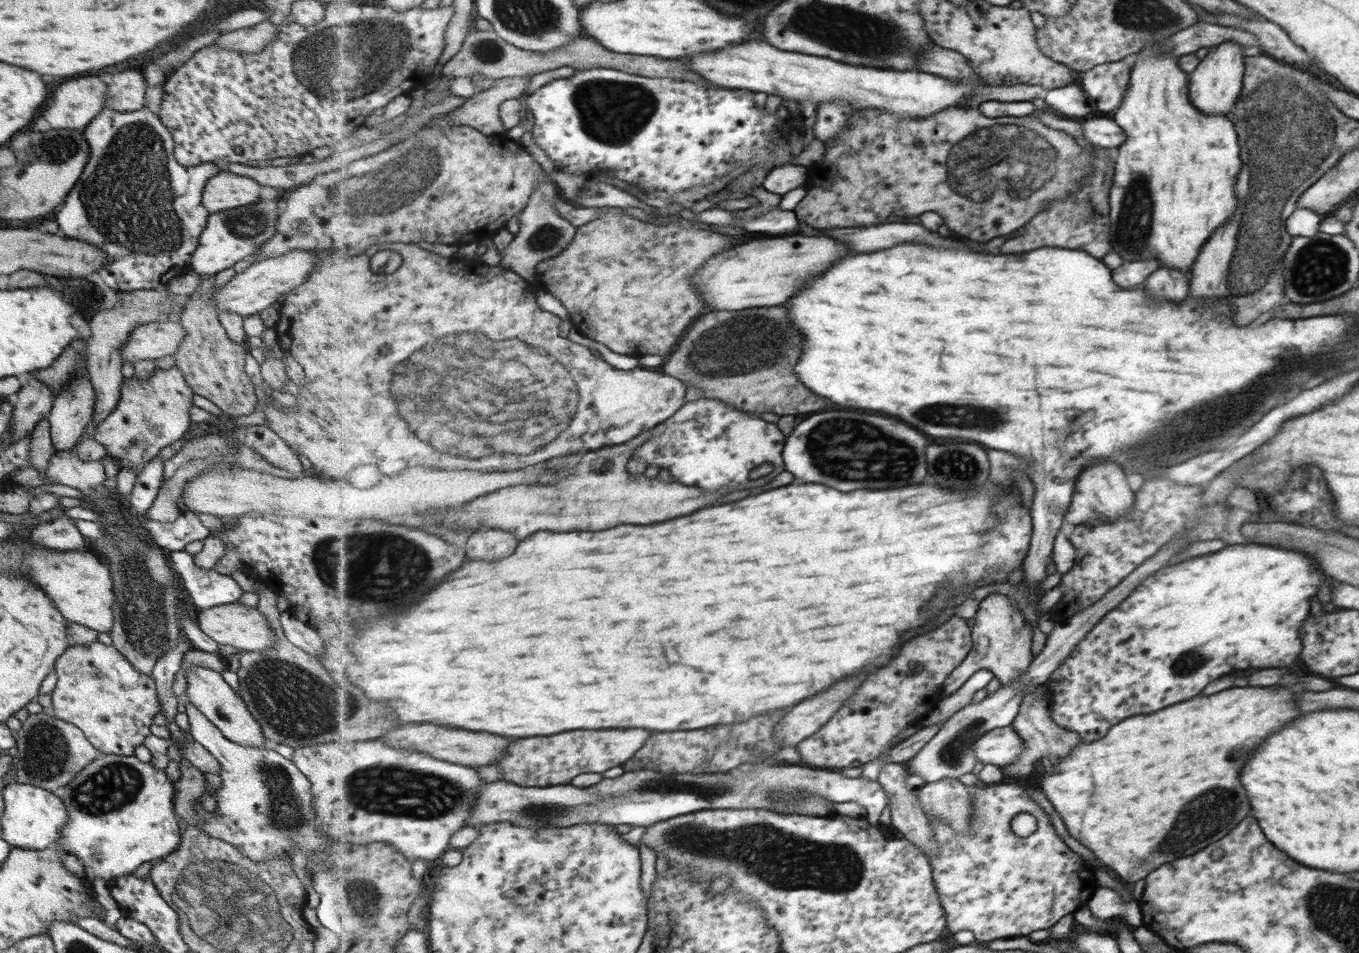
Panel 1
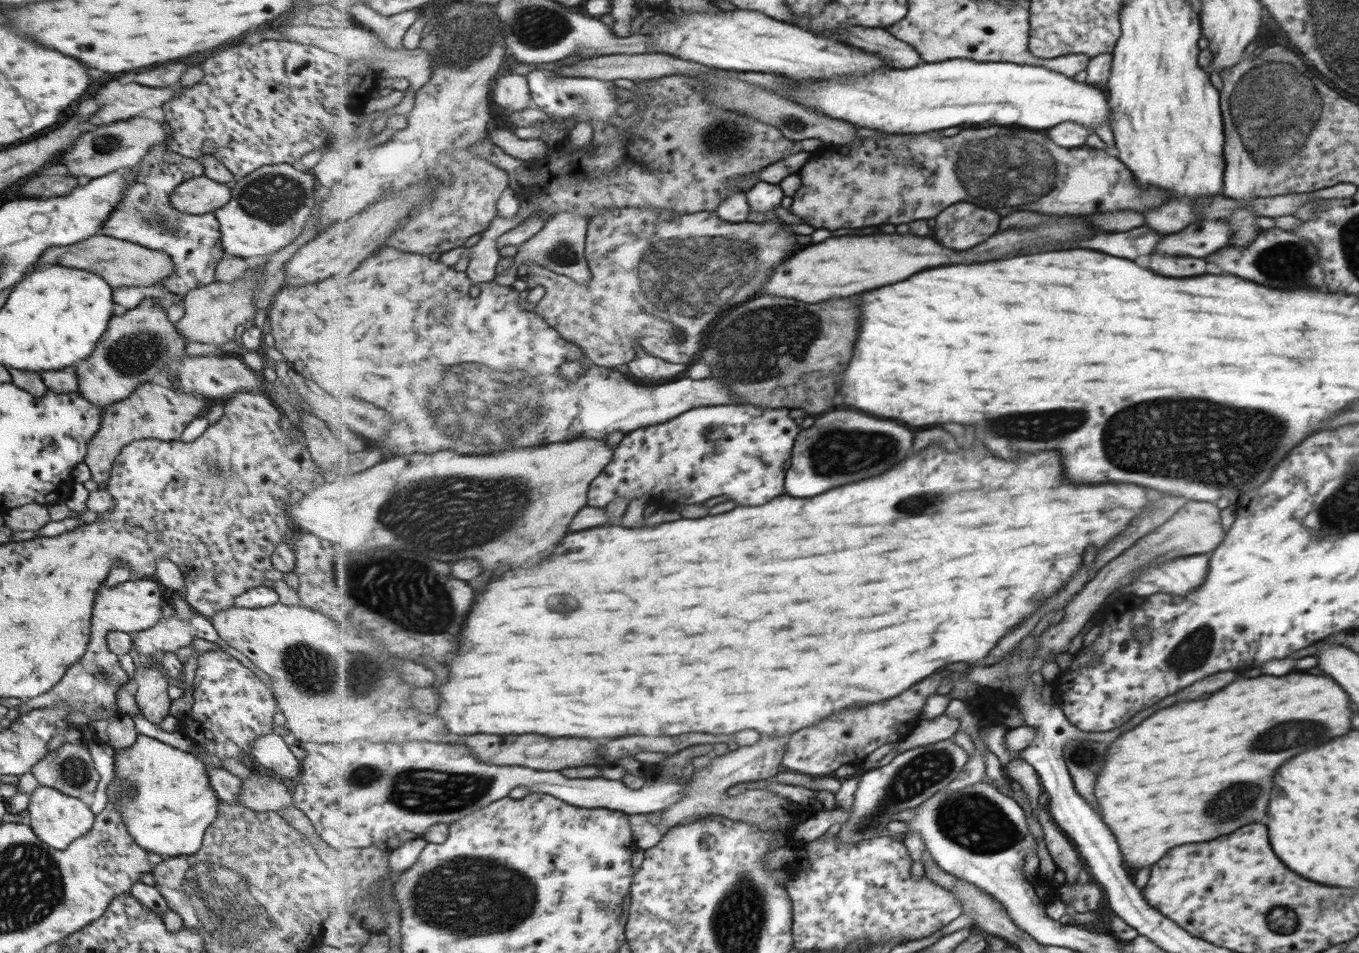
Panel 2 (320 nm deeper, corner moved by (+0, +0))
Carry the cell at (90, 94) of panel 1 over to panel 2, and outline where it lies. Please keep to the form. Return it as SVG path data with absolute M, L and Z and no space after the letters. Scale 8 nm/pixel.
M108 82L98 96L94 98L96 104L100 106L100 110L96 114L90 114L90 126L93 128L104 123L113 123L114 121L125 121L148 108L160 108L167 100L172 100L177 94L179 89L184 87L180 84L173 85L172 87L164 88L148 88L148 86L140 86L140 84L118 84L118 82Z

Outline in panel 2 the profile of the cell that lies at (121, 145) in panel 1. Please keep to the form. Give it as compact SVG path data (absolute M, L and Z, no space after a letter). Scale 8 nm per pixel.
M155 144L146 157L134 166L133 171L140 171L142 175L135 176L135 184L129 184L125 192L126 200L119 202L116 212L112 212L110 220L98 232L98 235L113 236L154 251L166 252L174 261L175 269L173 274L155 285L182 296L197 286L214 283L216 267L226 257L221 245L220 225L214 212L186 214L175 210L169 201L174 188L185 180L199 177L203 170L201 160L180 156L164 144Z

